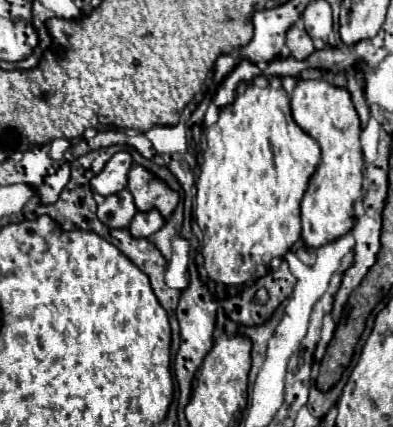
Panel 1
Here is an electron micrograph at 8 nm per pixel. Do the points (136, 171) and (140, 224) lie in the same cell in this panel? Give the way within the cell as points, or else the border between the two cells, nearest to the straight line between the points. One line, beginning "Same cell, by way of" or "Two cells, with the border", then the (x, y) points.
Two cells, with the border (138, 212), (157, 210), (161, 214), (161, 217), (163, 217), (163, 219), (165, 220)

